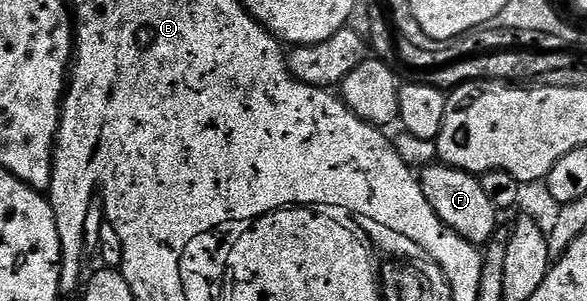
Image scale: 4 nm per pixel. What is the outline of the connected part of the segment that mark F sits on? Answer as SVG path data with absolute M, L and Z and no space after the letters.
M435 161L421 168L418 180L424 189L424 197L428 197L428 205L436 209L436 217L440 217L448 229L475 245L485 245L492 239L494 231L500 226L500 212L496 205L492 205L488 193L484 193L484 185L479 176Z

